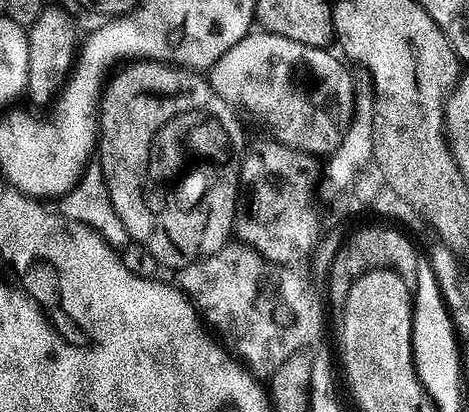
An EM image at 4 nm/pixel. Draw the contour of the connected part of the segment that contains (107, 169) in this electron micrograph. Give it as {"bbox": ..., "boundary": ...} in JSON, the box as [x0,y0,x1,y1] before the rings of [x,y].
{"bbox":[98,60,246,268],"boundary":[[[137,60],[117,69],[105,85],[100,99],[98,168],[102,172],[102,176],[106,176],[106,188],[110,192],[110,204],[114,204],[114,212],[118,212],[122,224],[126,224],[129,239],[142,244],[142,248],[146,248],[146,252],[151,252],[154,260],[158,260],[161,267],[179,268],[196,262],[200,258],[205,258],[221,250],[223,246],[228,245],[233,237],[236,225],[236,204],[240,193],[240,164],[246,153],[244,130],[240,127],[239,121],[241,122],[241,119],[238,117],[237,111],[233,110],[226,100],[222,100],[222,96],[218,96],[218,92],[214,92],[212,83],[203,73],[194,70],[186,70],[162,62]]]}

